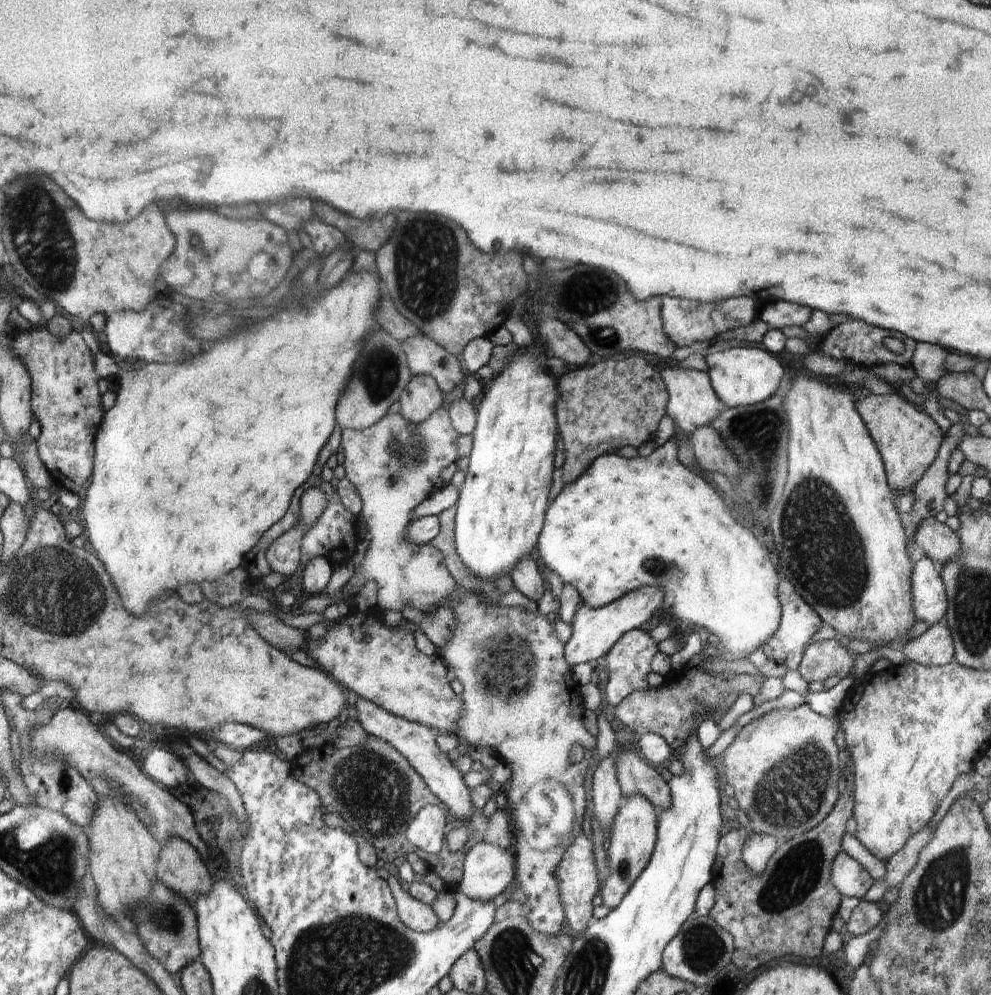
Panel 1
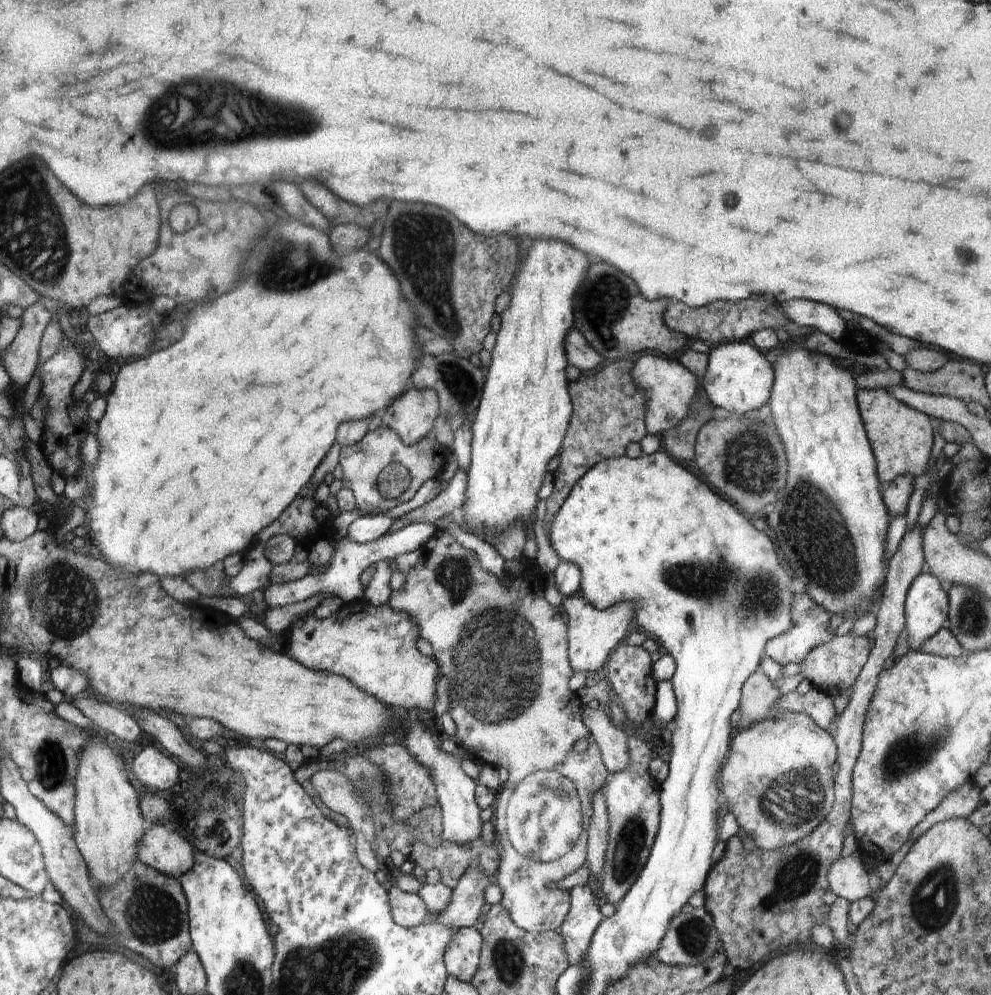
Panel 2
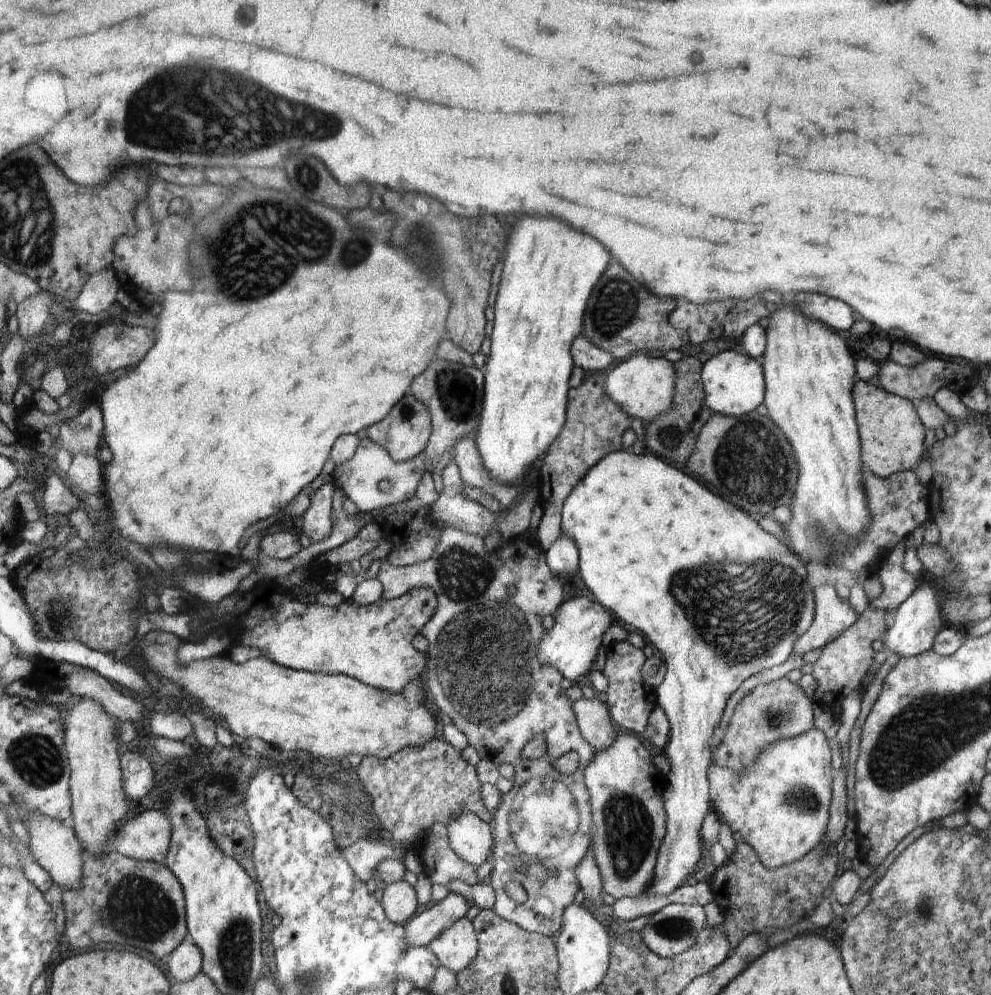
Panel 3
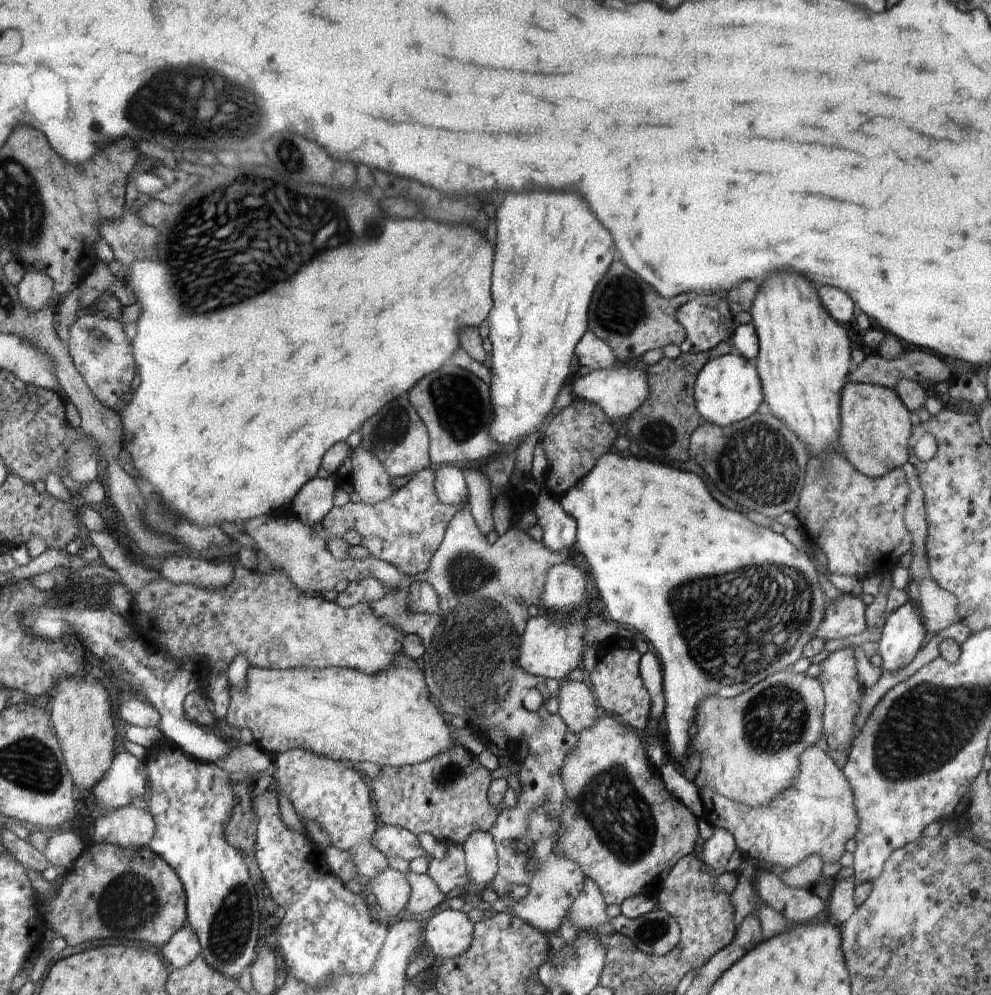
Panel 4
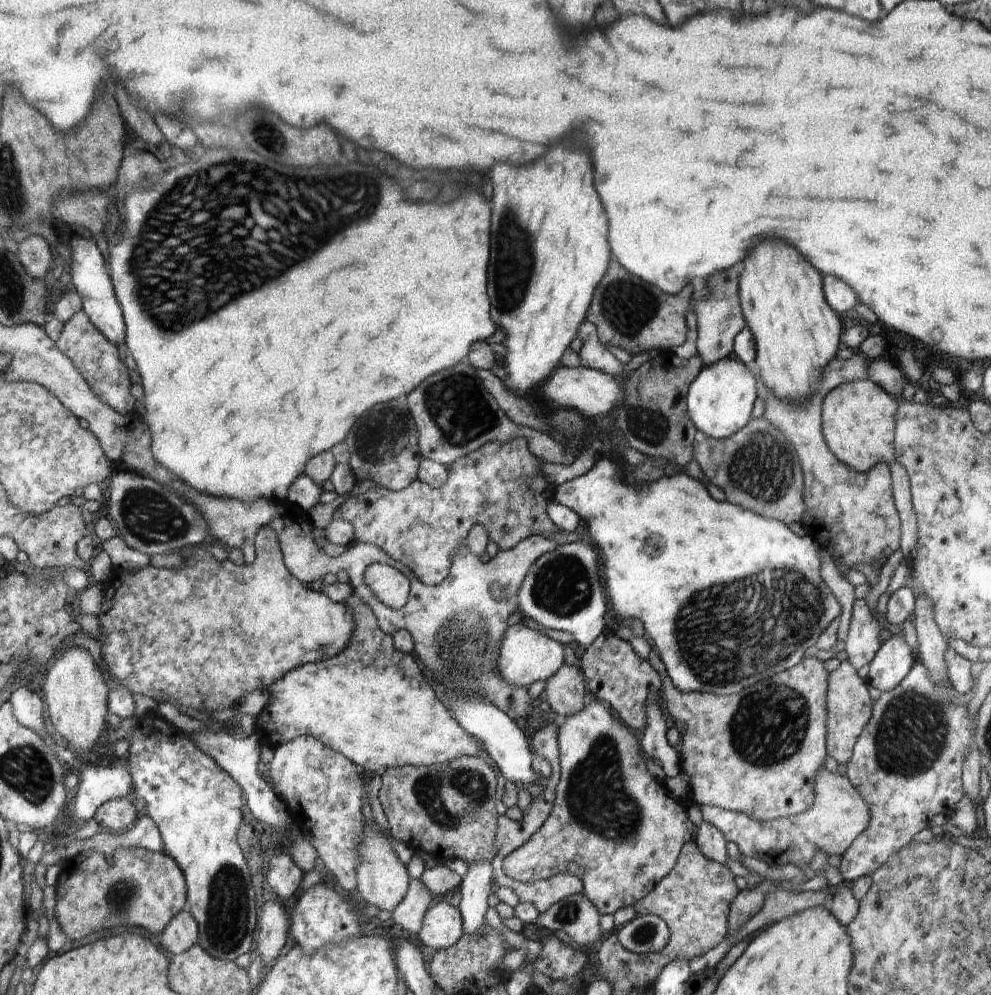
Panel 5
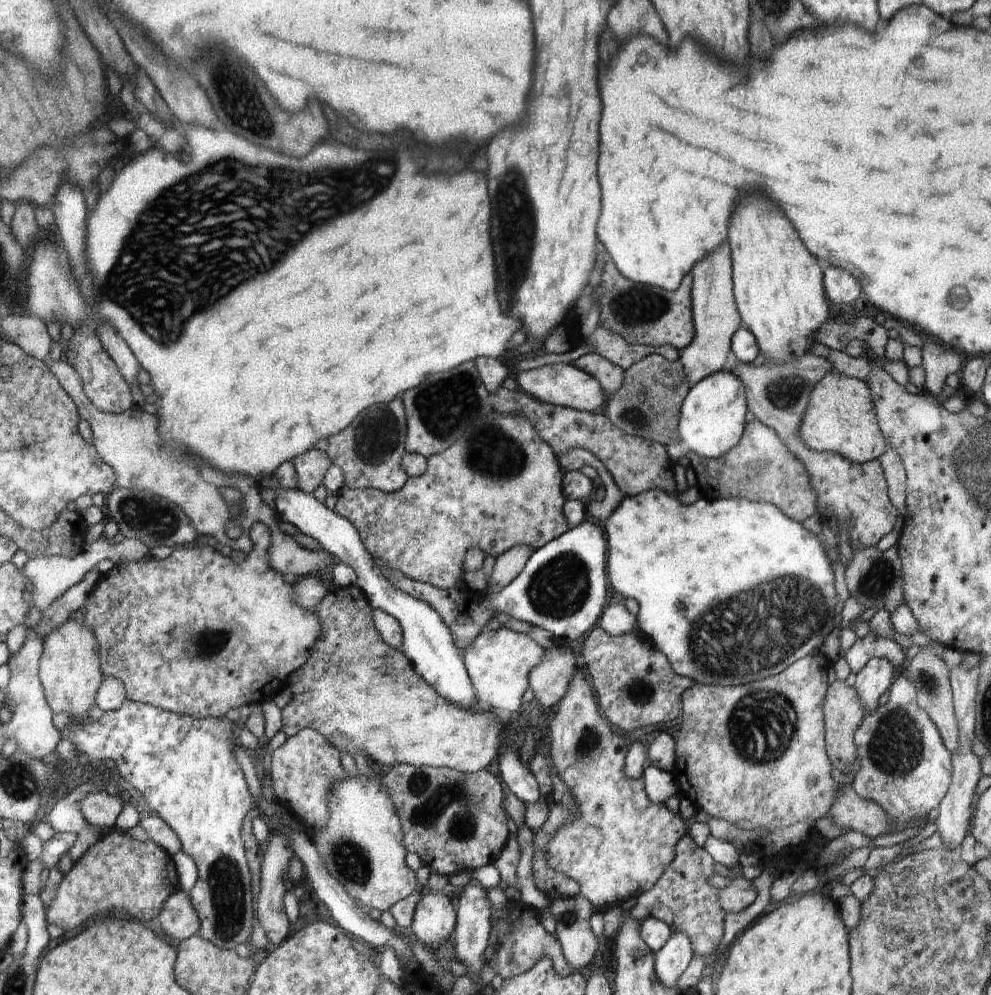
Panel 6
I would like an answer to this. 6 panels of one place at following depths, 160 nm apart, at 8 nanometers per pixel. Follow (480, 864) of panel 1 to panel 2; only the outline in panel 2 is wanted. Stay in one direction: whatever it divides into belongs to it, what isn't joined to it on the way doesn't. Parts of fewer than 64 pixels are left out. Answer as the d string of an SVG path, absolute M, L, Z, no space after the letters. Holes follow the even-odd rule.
M470 865L453 888L447 908L436 915L436 921L456 930L473 927L484 909L482 906L486 907L484 891L491 882L495 882L494 876L489 877L476 865Z

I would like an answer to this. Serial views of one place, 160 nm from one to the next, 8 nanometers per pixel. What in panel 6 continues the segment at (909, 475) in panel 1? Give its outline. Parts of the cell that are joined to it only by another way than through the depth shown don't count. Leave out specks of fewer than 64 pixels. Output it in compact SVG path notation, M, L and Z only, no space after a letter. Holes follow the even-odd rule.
M830 371L811 392L809 403L799 428L799 437L808 448L832 451L855 463L878 459L887 449L873 406L870 389L860 379Z

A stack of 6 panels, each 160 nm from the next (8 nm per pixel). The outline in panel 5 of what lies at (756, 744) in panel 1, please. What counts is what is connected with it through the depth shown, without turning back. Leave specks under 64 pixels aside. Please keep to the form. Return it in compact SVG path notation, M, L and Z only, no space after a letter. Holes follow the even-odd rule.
M818 769L817 776L813 778L813 793L812 804L804 812L771 821L759 821L747 814L714 805L702 805L700 809L703 820L716 826L727 842L734 842L744 856L768 858L768 862L774 862L776 856L790 854L793 864L805 871L816 850L826 852L829 856L843 855L868 826L871 817L861 794L858 794L848 777L838 771Z

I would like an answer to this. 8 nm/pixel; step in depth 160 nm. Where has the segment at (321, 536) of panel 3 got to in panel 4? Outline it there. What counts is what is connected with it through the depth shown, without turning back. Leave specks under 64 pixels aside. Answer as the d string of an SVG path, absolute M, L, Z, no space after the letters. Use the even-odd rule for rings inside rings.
M334 475L323 479L314 477L294 497L290 511L303 523L314 527L335 506L333 498L336 489Z

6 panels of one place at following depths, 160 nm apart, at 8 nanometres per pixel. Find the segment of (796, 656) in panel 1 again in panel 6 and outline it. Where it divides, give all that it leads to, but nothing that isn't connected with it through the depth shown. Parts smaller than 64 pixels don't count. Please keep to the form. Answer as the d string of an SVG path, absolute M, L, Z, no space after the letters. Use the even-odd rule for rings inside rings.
M868 631L863 638L858 637L851 648L842 653L851 672L857 673L864 668L872 657L880 657L895 666L897 675L901 674L907 664L903 648L892 637L881 637Z

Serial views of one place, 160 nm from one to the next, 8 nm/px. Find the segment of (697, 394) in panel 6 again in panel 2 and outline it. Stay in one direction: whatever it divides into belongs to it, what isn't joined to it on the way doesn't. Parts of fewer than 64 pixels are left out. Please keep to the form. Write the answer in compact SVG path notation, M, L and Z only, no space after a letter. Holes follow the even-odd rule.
M733 342L712 346L701 384L709 402L719 413L752 415L769 403L775 380L776 370L772 370L763 352L758 352L752 343Z

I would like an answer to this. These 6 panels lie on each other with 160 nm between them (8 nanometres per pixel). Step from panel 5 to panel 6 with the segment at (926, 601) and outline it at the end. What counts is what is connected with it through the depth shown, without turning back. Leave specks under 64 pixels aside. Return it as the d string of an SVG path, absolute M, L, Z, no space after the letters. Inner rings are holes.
M932 641L927 646L921 647L920 652L907 661L902 674L908 677L910 682L916 684L918 706L928 713L932 722L938 727L946 748L951 753L955 753L959 749L959 728L957 727L957 718L953 707L953 692L949 683L949 672L951 670L942 659L944 649L945 646L938 641Z

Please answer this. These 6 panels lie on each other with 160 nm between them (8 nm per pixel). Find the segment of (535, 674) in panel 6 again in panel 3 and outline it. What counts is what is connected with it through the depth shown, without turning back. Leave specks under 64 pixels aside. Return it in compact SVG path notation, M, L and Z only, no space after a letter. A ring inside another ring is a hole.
M600 697L574 701L572 710L577 715L581 734L596 752L601 753L613 745L616 734L610 724L608 710Z

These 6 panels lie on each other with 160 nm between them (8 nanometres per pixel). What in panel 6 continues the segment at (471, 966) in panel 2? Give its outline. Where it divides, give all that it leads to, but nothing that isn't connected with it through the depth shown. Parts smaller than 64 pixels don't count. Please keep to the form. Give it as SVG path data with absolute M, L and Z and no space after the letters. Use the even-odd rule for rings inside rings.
M425 888L411 927L412 932L426 945L442 944L451 939L457 928L457 911L454 910L451 899Z

